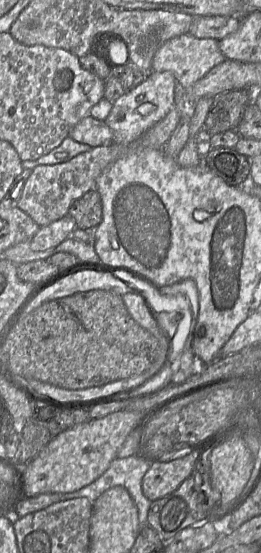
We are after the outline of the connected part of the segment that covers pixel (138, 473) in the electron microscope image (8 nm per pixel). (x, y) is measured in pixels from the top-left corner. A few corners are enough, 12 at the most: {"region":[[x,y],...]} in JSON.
{"region":[[139,454],[116,458],[98,479],[74,491],[94,502],[110,488],[127,489],[140,527],[151,501],[142,479],[153,461]]}

